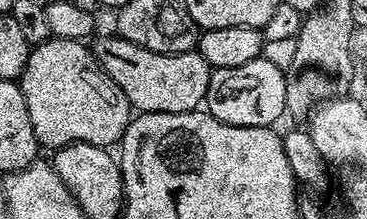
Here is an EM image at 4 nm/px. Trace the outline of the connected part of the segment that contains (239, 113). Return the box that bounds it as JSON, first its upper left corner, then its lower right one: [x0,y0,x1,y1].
[204,56,286,127]

